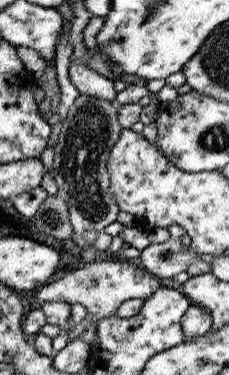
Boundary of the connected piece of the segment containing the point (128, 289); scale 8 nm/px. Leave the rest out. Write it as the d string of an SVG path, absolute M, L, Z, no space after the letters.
M93 261L85 264L85 267L73 269L63 273L61 279L53 283L45 283L35 290L35 303L39 307L42 303L63 302L81 304L89 315L93 315L93 322L80 334L80 338L85 343L91 343L96 336L94 327L97 321L103 318L115 316L117 307L127 301L127 299L148 298L159 286L157 277L147 274L143 269L123 263L123 261Z

